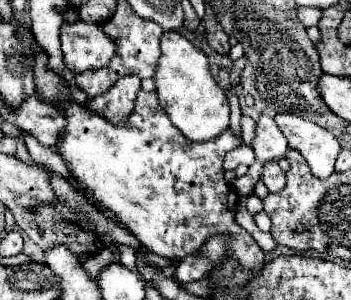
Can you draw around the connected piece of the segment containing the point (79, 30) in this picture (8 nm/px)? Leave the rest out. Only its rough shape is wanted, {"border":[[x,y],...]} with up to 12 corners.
{"border":[[101,23],[61,25],[65,67],[97,71],[117,53]]}

